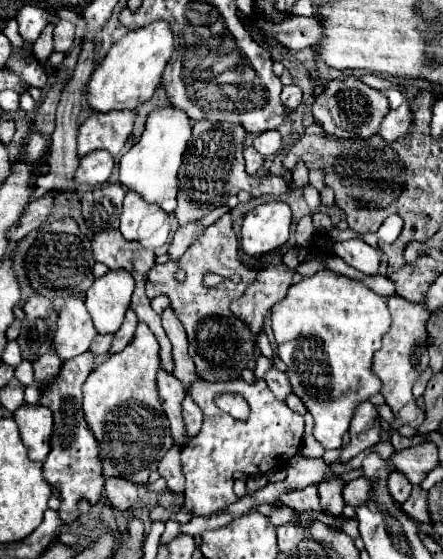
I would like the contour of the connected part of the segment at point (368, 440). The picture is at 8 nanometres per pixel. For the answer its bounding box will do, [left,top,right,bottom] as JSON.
[338,401,380,461]

